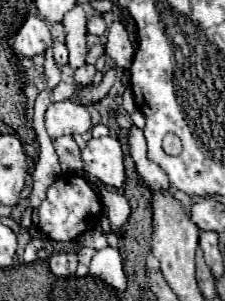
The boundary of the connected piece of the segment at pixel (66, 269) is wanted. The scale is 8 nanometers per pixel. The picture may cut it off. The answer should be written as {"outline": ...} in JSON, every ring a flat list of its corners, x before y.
{"outline":[[53,252,45,258,49,270,55,276,73,276,77,270,77,254,75,252]]}

